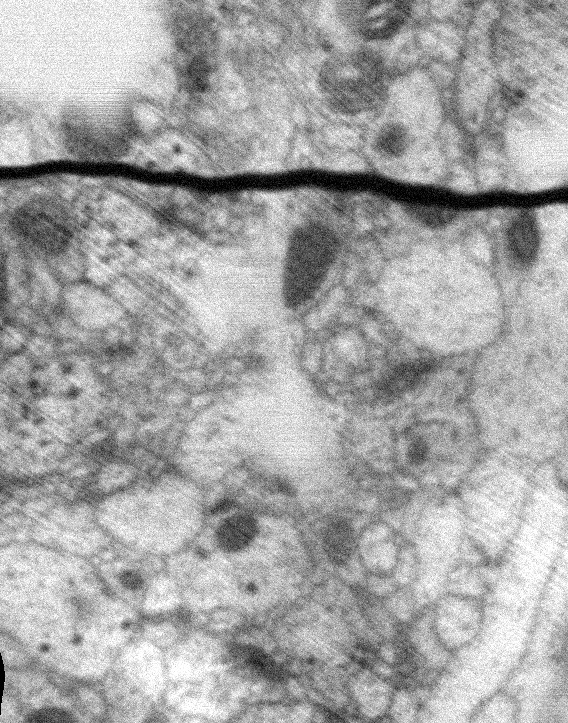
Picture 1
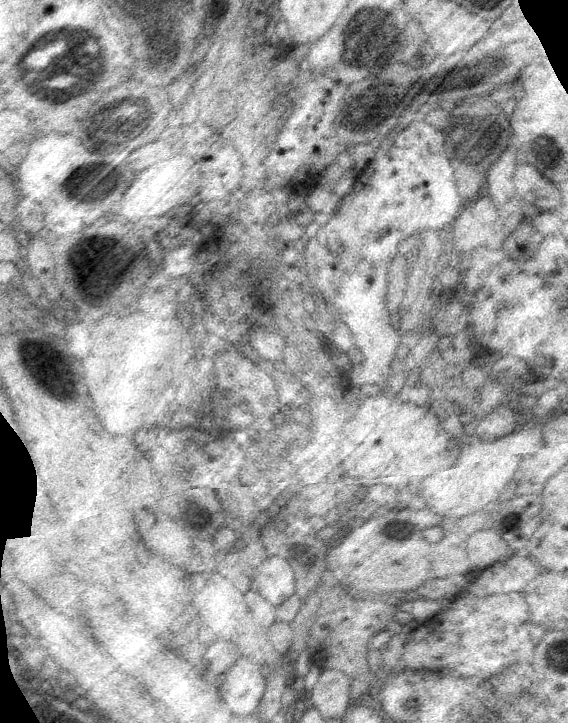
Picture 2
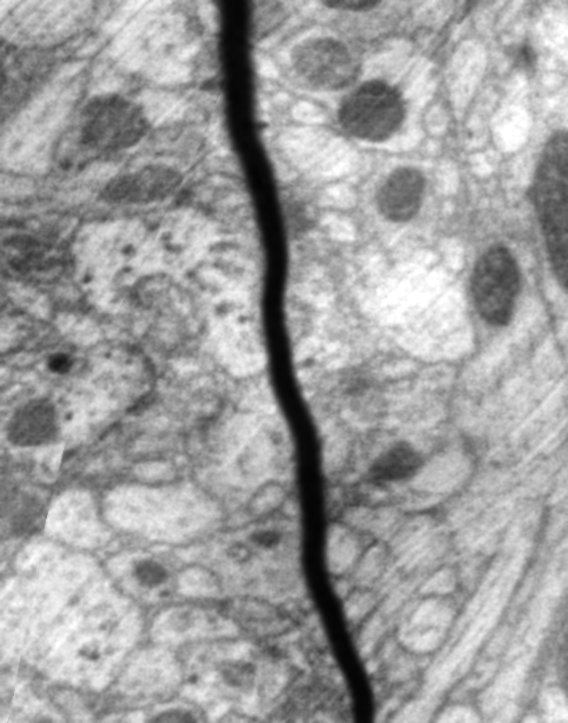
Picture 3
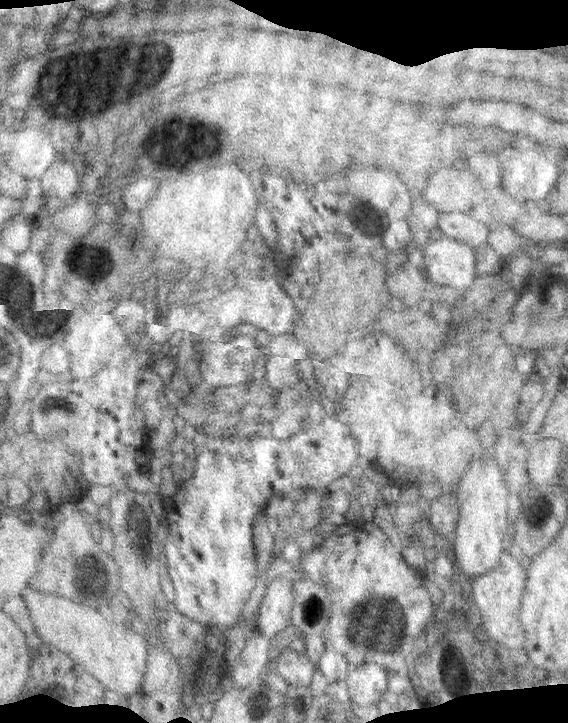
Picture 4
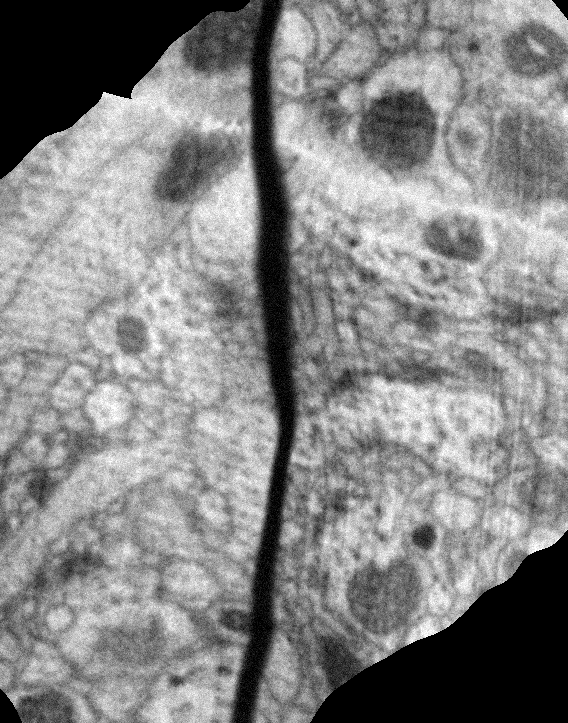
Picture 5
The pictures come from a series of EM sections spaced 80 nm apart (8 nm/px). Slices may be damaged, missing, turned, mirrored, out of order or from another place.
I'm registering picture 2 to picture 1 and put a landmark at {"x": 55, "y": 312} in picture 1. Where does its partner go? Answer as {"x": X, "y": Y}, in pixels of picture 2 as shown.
{"x": 499, "y": 222}

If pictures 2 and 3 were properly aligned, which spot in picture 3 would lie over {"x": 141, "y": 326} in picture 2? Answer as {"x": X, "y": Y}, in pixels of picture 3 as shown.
{"x": 402, "y": 276}

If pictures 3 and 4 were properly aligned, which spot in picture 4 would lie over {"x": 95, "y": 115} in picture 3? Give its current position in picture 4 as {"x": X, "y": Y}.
{"x": 82, "y": 592}

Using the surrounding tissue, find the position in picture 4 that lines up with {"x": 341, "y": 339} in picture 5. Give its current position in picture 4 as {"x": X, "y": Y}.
{"x": 199, "y": 423}

